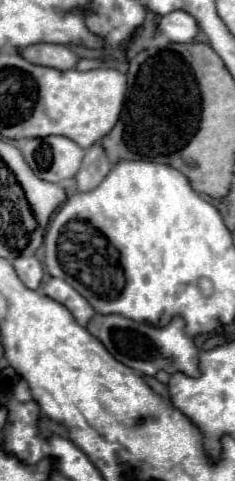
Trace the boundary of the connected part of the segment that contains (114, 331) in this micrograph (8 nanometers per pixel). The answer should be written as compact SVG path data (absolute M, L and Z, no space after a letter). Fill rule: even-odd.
M94 315L92 321L86 327L94 337L98 337L104 347L126 367L144 373L154 375L156 371L164 369L168 373L182 371L186 375L196 377L198 375L198 349L184 333L184 321L176 317L168 327L154 327L148 323L136 323L132 319L126 319L122 315Z

